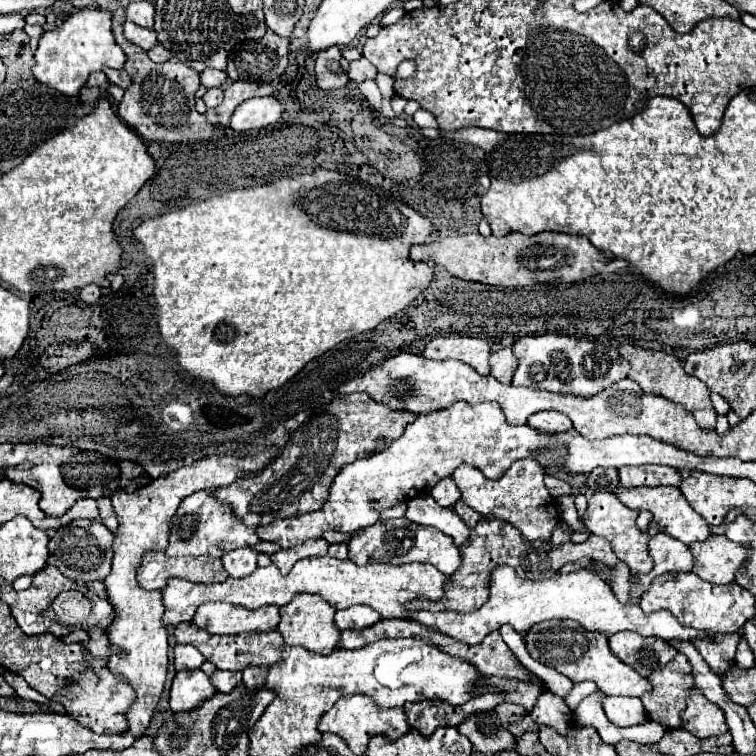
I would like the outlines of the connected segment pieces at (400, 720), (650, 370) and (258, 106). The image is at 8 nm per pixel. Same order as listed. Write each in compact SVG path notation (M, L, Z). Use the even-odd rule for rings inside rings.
M350 695L350 697L338 699L334 703L334 707L318 723L320 733L334 733L334 735L342 737L348 743L348 747L358 755L362 755L366 751L368 741L374 735L388 735L390 739L398 739L404 733L408 733L408 729L410 729L410 725L406 721L406 715L404 715L402 707L384 709L380 705L374 705L372 699L366 697L366 695Z
M624 345L620 349L620 355L630 363L630 379L634 379L646 393L656 393L662 395L670 401L676 401L678 405L682 405L686 411L690 411L696 421L698 427L712 431L716 427L716 411L710 403L710 389L696 377L688 375L680 363L678 357L668 355L664 351L652 351L652 349L644 349L638 345Z
M252 97L246 103L240 103L240 107L234 111L230 127L238 133L250 131L250 129L264 129L280 119L284 113L284 107L276 97Z

